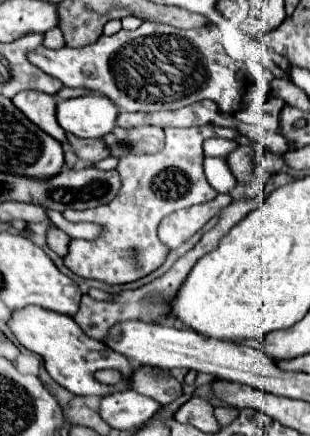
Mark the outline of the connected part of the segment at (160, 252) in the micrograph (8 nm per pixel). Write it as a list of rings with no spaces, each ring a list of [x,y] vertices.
[[[200,125],[200,127],[166,127],[166,145],[156,155],[124,155],[118,159],[118,175],[122,187],[118,197],[108,205],[86,209],[86,211],[66,211],[66,219],[70,221],[90,221],[102,225],[102,233],[92,241],[70,241],[68,255],[64,257],[64,265],[84,279],[98,279],[108,285],[124,285],[146,277],[156,271],[166,255],[168,247],[160,243],[156,229],[160,221],[178,211],[182,207],[192,207],[198,203],[212,201],[218,191],[208,183],[202,169],[202,143],[208,137],[226,137],[236,139],[238,131],[216,127],[216,125]]]

